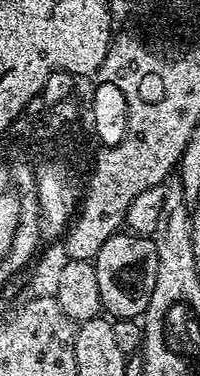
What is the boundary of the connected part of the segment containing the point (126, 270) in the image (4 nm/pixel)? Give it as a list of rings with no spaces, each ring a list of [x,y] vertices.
[[[121,231],[110,235],[106,243],[102,243],[102,251],[98,251],[94,262],[98,271],[98,295],[102,295],[102,309],[109,318],[130,317],[143,318],[150,303],[150,295],[154,295],[154,279],[158,279],[158,251],[151,237],[142,237],[131,231]]]

